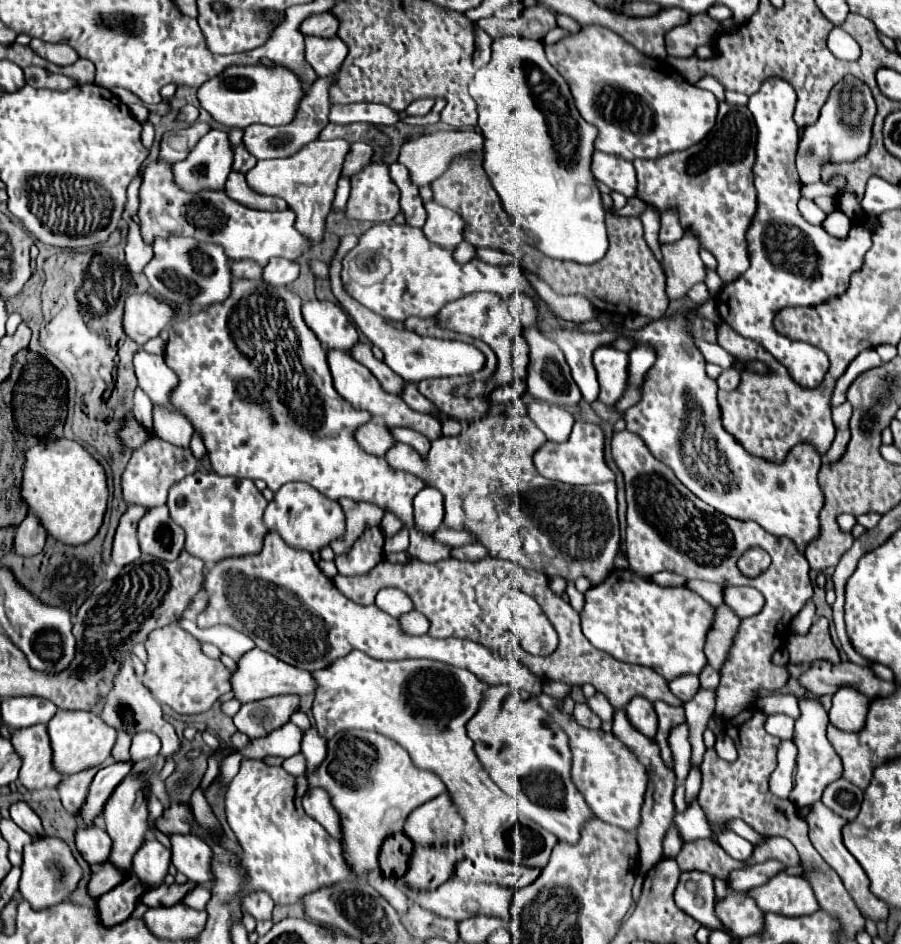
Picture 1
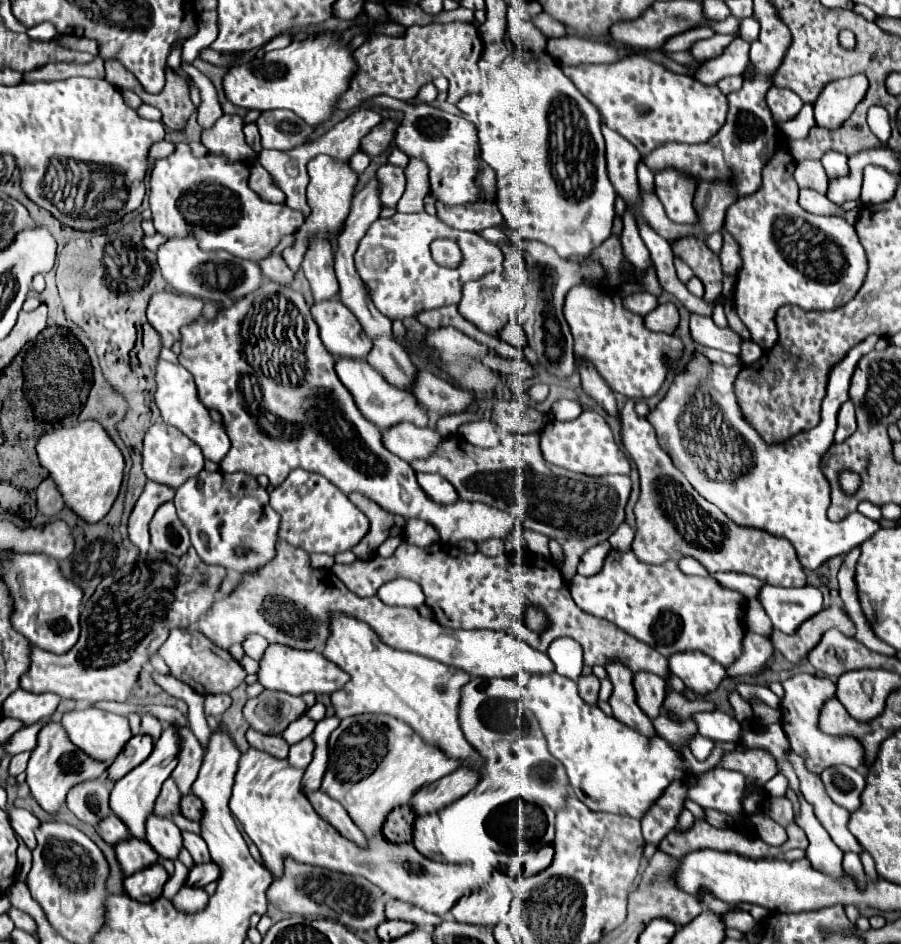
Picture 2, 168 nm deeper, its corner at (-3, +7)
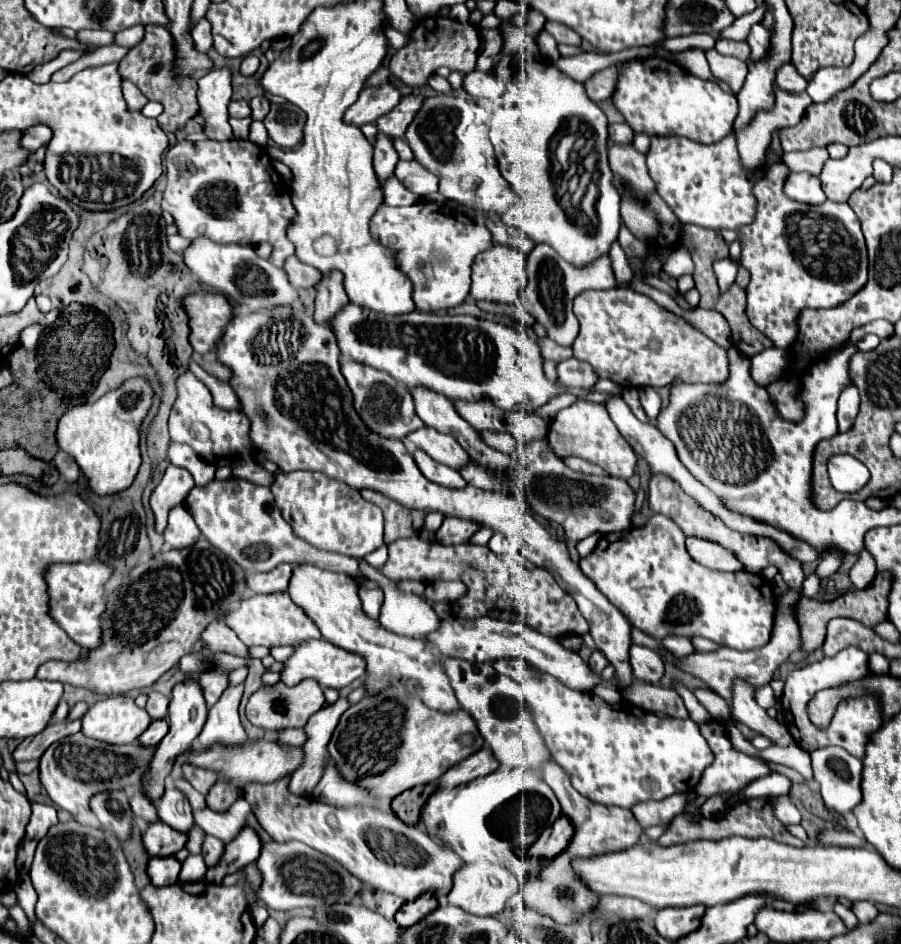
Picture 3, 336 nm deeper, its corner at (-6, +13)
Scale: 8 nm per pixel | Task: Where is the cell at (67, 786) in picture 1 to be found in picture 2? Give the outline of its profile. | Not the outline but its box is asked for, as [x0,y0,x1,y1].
[68,778,112,826]

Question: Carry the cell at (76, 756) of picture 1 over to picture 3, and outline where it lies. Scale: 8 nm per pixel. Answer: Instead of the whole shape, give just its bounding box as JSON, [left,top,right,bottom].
[81,696,151,744]

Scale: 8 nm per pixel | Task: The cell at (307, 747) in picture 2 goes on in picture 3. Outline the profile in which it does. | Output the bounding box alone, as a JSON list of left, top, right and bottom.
[289,698,349,796]

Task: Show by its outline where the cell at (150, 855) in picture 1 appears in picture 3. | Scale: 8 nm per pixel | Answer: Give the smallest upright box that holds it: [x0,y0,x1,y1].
[155,788,193,834]

